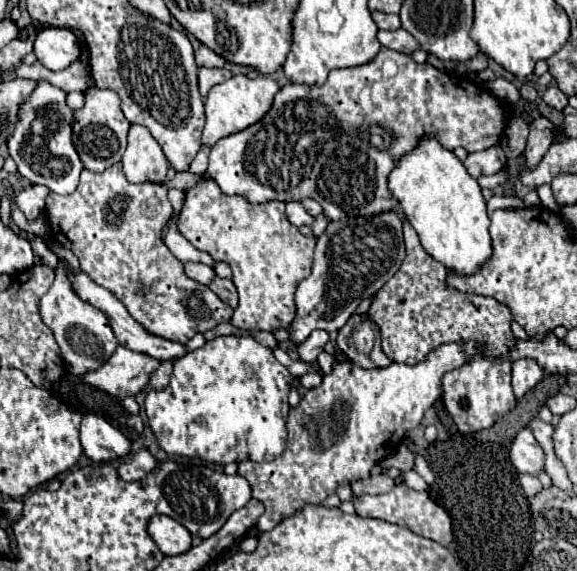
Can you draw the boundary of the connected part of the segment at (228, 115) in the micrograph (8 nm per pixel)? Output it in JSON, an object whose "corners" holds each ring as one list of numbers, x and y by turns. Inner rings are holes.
{"corners":[[236,75,228,81,212,87,206,101,204,101,206,125,202,131,202,143,214,145,222,137,234,135,236,131,244,131,244,127,258,123,268,113,268,107,272,107,272,99,278,91,280,91,280,85,270,77,248,79,244,75]]}

